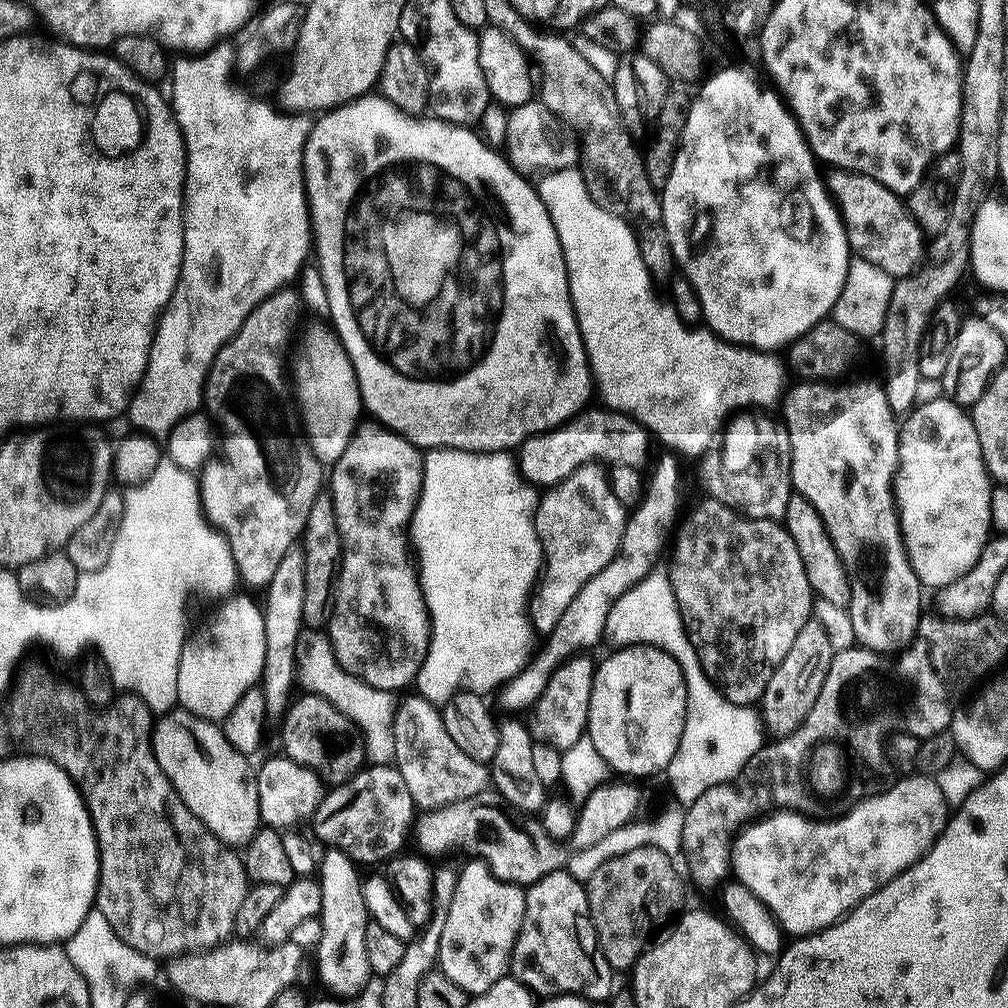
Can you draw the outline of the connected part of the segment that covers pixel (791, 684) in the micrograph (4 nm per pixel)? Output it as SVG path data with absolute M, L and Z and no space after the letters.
M809 618L806 626L798 630L798 638L794 638L786 658L774 670L774 678L766 686L764 696L758 705L758 715L762 721L762 728L769 737L779 738L788 736L802 725L802 720L810 713L810 706L818 699L819 691L830 670L833 650L830 638L814 618Z

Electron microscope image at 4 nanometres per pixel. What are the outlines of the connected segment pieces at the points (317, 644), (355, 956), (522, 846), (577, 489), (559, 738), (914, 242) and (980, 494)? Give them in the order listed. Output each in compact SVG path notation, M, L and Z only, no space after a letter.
M320 630L301 631L296 647L296 679L299 687L305 693L321 696L329 700L335 708L342 710L346 718L351 720L355 727L360 729L360 735L364 738L364 750L367 759L372 764L392 764L396 754L396 730L394 721L396 719L396 709L398 700L391 692L383 692L366 682L362 682L354 674L350 674L341 664L336 661L336 655L332 649L332 644L328 641L327 635Z
M328 848L318 864L318 879L322 890L320 921L322 938L314 954L320 958L320 980L336 998L356 996L372 976L372 967L366 956L366 926L370 923L368 907L364 901L362 876L356 873L357 865L344 852Z
M484 794L473 800L460 800L457 804L421 811L414 820L414 838L416 834L416 844L425 857L472 852L468 854L483 860L499 880L527 886L557 871L565 863L566 856L560 853L561 845L548 837L539 819L529 819L532 821L528 828L524 820L523 815L513 815L499 795Z
M596 462L578 466L562 482L551 485L545 492L548 493L545 496L543 493L536 505L536 533L540 538L540 545L544 547L542 579L530 600L530 616L537 625L551 626L564 613L566 606L574 602L574 594L578 594L580 587L593 580L598 570L608 565L620 551L626 509L622 502L618 502L618 498L614 498L608 472Z
M577 654L565 660L558 670L554 670L550 682L546 682L546 690L542 690L538 702L531 709L532 720L527 721L533 741L563 750L574 746L574 742L586 735L594 675L593 661L588 661L588 658L587 655Z
M833 169L830 176L826 178L826 187L829 195L840 211L841 221L844 224L845 239L848 241L849 249L864 261L872 262L879 269L900 280L915 272L921 265L926 254L926 240L916 220L909 214L907 205L903 199L888 187L882 186L869 175L858 174L844 169Z
M939 398L913 407L907 413L908 420L899 425L900 445L894 495L900 514L900 532L904 536L904 550L914 574L925 589L935 590L954 582L982 554L982 546L990 539L990 494L994 484L988 467L982 458L982 446L978 446L978 434L974 430L971 415L953 400Z

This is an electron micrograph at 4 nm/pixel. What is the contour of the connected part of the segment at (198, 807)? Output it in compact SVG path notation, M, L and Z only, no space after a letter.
M183 710L161 715L154 724L152 749L182 802L223 844L251 843L262 826L254 768L248 765L249 757L226 742L219 723Z

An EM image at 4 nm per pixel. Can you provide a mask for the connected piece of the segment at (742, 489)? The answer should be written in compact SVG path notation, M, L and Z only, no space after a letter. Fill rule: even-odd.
M748 410L733 415L727 421L719 448L720 457L700 472L701 482L708 487L707 495L750 520L771 518L783 521L790 498L794 495L792 447L787 427L780 422L775 424L768 414Z

